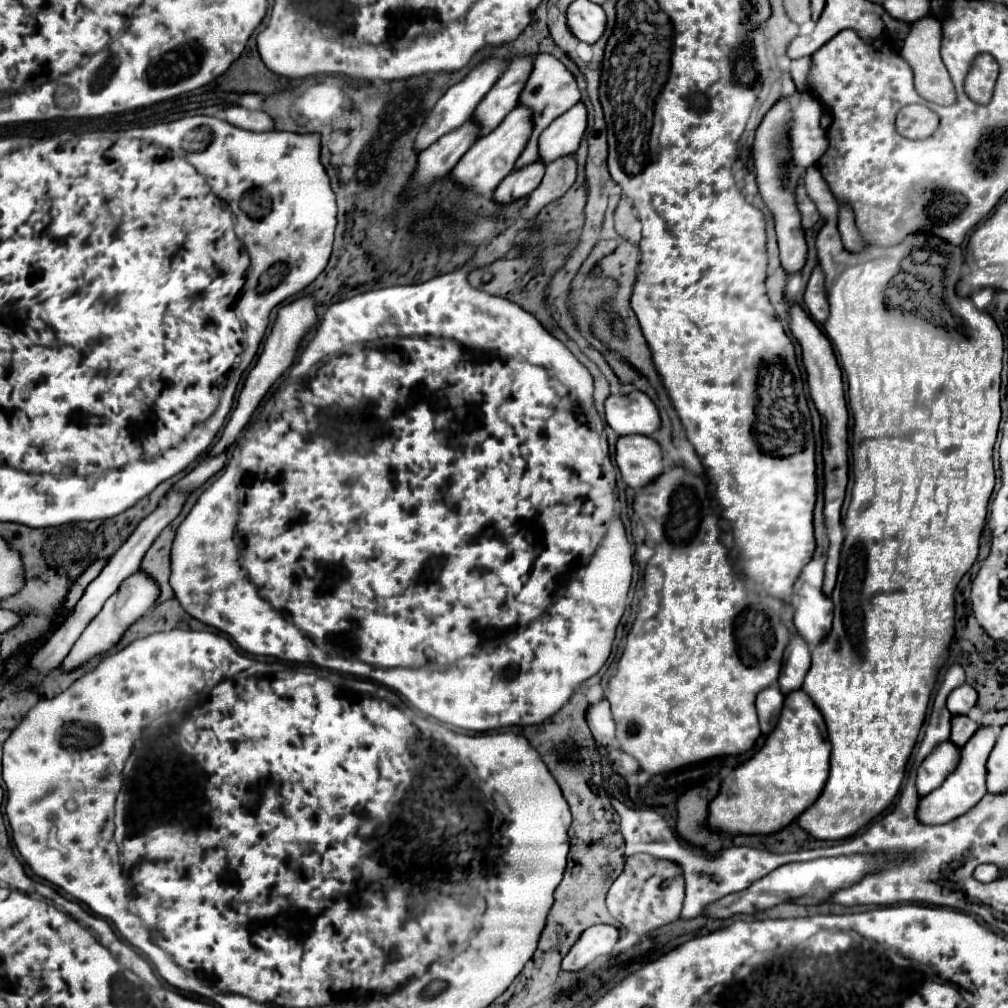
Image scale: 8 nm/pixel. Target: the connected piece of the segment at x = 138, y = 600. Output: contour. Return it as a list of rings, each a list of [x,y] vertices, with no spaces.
[[[138,569],[138,573],[134,573],[134,577],[126,577],[126,581],[122,581],[122,585],[118,587],[118,593],[114,593],[106,599],[102,611],[90,621],[90,625],[78,637],[78,641],[74,643],[70,655],[64,659],[64,667],[74,669],[74,667],[82,665],[84,661],[88,661],[90,657],[94,657],[102,651],[108,651],[114,643],[118,643],[118,639],[122,637],[122,633],[126,631],[128,625],[138,621],[148,609],[152,609],[158,603],[158,597],[160,597],[160,585],[146,571]]]

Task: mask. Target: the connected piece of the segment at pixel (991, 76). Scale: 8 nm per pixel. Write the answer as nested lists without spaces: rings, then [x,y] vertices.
[[[982,53],[978,59],[972,61],[970,73],[966,75],[964,89],[966,95],[978,103],[984,105],[992,97],[995,83],[999,74],[999,65],[990,54]]]

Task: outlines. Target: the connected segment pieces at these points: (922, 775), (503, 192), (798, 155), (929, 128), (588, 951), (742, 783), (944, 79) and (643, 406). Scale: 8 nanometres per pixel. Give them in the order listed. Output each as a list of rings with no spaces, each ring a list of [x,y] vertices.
[[[946,739],[938,743],[934,751],[922,761],[922,765],[918,767],[918,777],[916,777],[916,787],[918,787],[918,793],[922,793],[922,797],[938,789],[938,785],[942,785],[942,781],[950,773],[954,773],[954,765],[958,765],[960,751],[962,747]]]
[[[540,159],[530,163],[530,165],[520,167],[520,169],[514,169],[496,187],[494,201],[498,201],[498,203],[512,203],[512,201],[532,193],[540,185],[540,181],[544,177],[544,169],[546,169],[546,163],[542,163]]]
[[[799,93],[799,102],[792,110],[790,141],[794,161],[802,167],[816,165],[828,147],[824,129],[820,127],[823,109],[820,102],[810,93]]]
[[[908,105],[897,114],[895,125],[898,133],[904,137],[926,139],[938,129],[940,119],[924,105]]]
[[[592,925],[572,945],[562,961],[564,971],[580,971],[596,961],[606,959],[618,941],[618,929],[612,925]]]
[[[790,693],[784,701],[784,709],[776,729],[768,735],[764,747],[744,765],[734,769],[720,785],[718,795],[712,799],[708,809],[708,825],[716,833],[726,835],[768,835],[788,827],[802,811],[806,811],[822,793],[828,779],[828,759],[830,759],[830,741],[826,733],[824,719],[812,699],[804,693]]]
[[[924,17],[924,19],[916,21],[916,27],[912,27],[912,31],[914,33],[910,33],[904,39],[902,57],[908,61],[908,65],[914,71],[914,87],[916,87],[916,91],[926,101],[932,101],[932,103],[938,103],[938,105],[950,105],[950,103],[954,103],[954,99],[956,99],[954,85],[952,85],[952,81],[948,77],[948,71],[946,71],[940,55],[942,25],[934,17],[932,19]]]
[[[642,391],[610,395],[606,399],[606,421],[620,435],[652,435],[660,429],[660,415],[652,399]]]

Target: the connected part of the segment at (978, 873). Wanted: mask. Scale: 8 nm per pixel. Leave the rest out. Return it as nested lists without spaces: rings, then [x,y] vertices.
[[[978,865],[978,869],[974,871],[974,879],[982,881],[982,883],[994,881],[998,875],[1000,875],[1000,869],[996,865]]]

